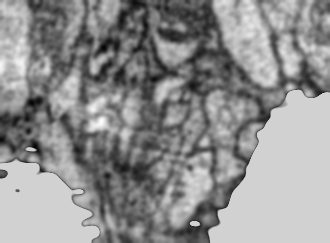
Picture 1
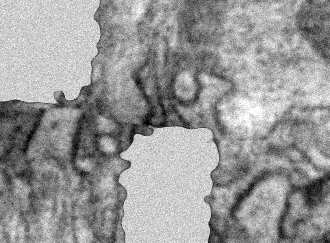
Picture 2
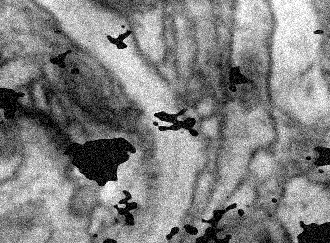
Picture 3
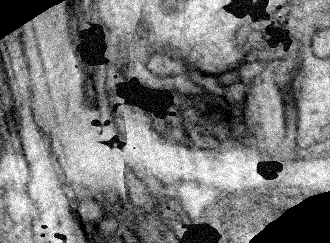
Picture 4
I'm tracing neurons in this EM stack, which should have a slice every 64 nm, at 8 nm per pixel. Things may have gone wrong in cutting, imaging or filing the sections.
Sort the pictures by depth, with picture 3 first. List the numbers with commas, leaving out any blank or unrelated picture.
3, 4, 2, 1

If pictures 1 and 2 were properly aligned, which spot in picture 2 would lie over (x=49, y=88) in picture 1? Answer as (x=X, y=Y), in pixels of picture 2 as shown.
(x=38, y=130)

